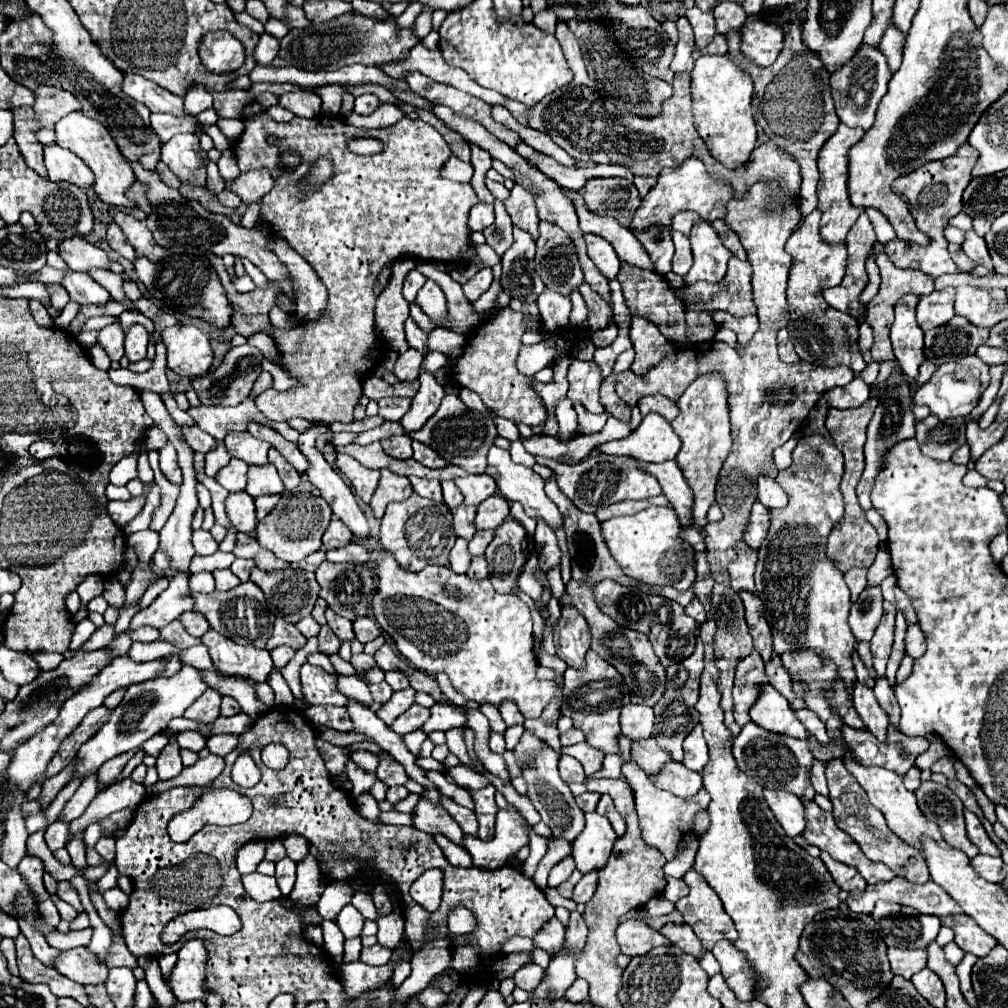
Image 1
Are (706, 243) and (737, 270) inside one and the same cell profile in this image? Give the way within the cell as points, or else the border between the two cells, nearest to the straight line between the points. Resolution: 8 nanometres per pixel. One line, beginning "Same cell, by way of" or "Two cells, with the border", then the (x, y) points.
Two cells, with the border (685, 285), (694, 285), (701, 281), (711, 283), (722, 283), (722, 280), (726, 277), (728, 262), (730, 261), (730, 258), (732, 258), (733, 255)

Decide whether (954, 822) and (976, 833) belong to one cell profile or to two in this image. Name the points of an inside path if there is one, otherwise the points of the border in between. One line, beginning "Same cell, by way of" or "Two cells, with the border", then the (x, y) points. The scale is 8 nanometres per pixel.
Two cells, with the border (965, 809), (964, 818), (968, 838), (970, 838), (970, 840), (979, 848), (979, 851), (981, 853)

